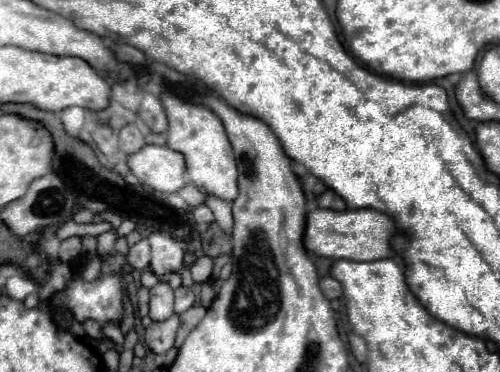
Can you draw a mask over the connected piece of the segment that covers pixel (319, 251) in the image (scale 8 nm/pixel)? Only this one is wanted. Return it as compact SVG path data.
M314 209L308 213L304 247L306 251L330 259L352 259L352 261L376 261L394 257L390 249L390 237L396 231L394 221L376 211L376 209L358 209L358 211L332 211L332 209Z

